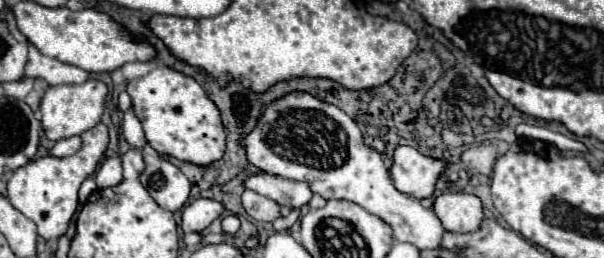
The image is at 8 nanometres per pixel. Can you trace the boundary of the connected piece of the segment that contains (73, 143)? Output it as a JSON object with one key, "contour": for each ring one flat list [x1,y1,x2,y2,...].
{"contour":[[68,137,68,139,60,139,60,141,56,141,56,145,52,147,52,157,58,157,58,159,62,159,62,157,70,157,70,155,74,155,76,151,80,149,80,137]]}

